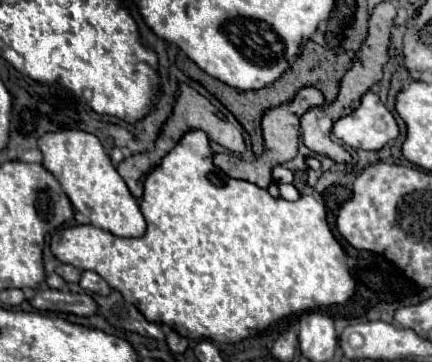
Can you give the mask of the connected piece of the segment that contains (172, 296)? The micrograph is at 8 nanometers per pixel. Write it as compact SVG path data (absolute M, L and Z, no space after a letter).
M202 130L188 132L176 144L176 148L162 160L162 164L148 174L148 178L144 182L144 198L142 198L140 210L142 210L142 214L144 214L144 218L148 222L148 230L146 230L146 234L142 238L118 238L118 236L112 236L110 232L104 232L104 230L100 230L96 226L70 226L70 228L66 228L66 230L61 229L51 236L50 249L60 262L72 264L78 270L92 270L92 272L100 274L112 288L116 288L124 296L126 302L134 304L144 314L144 318L148 322L166 324L166 326L174 328L178 334L182 334L182 336L208 338L212 342L236 344L236 342L240 342L244 338L250 338L250 336L266 330L270 324L278 322L280 318L304 312L304 310L318 310L322 306L344 304L356 292L356 280L352 278L350 268L346 264L346 252L342 250L342 246L338 244L338 240L334 238L334 234L332 234L332 230L328 226L324 201L321 198L314 198L314 196L300 196L300 200L288 202L284 198L272 198L268 194L268 190L262 190L256 184L228 178L220 168L214 166L214 162L212 162L212 148L208 146L208 134L202 132Z

